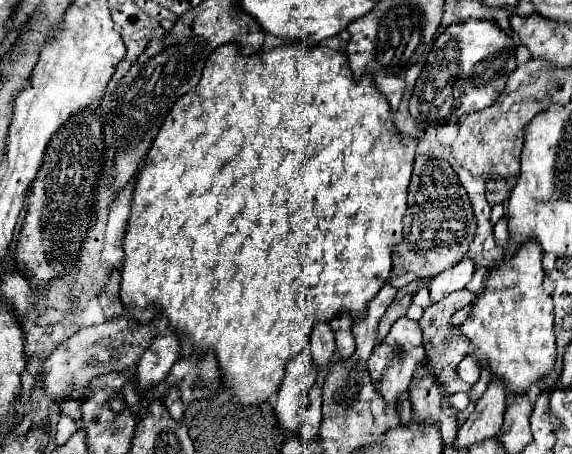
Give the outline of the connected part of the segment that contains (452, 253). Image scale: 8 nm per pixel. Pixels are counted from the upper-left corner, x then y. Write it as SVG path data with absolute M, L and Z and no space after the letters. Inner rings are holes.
M415 162L407 200L409 210L405 214L405 236L393 248L393 272L413 272L419 278L427 278L461 262L475 238L477 222L467 192L451 164Z

